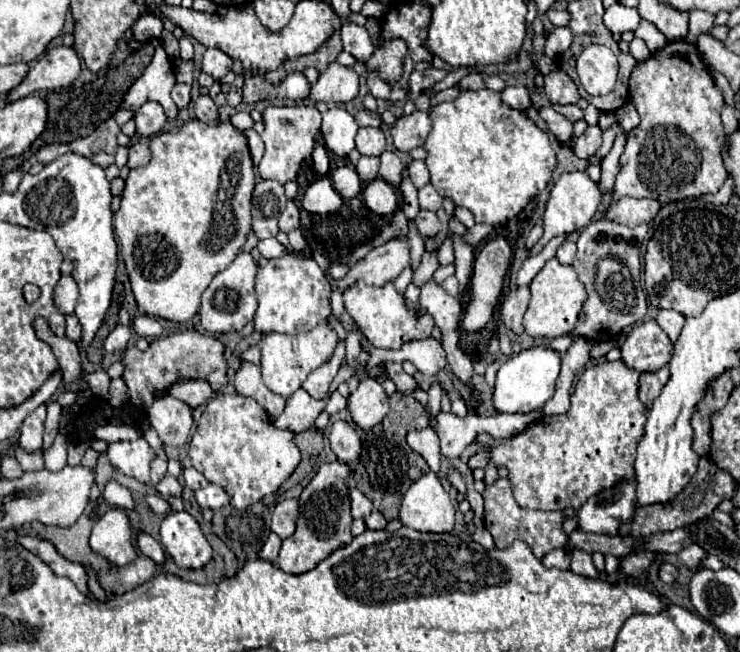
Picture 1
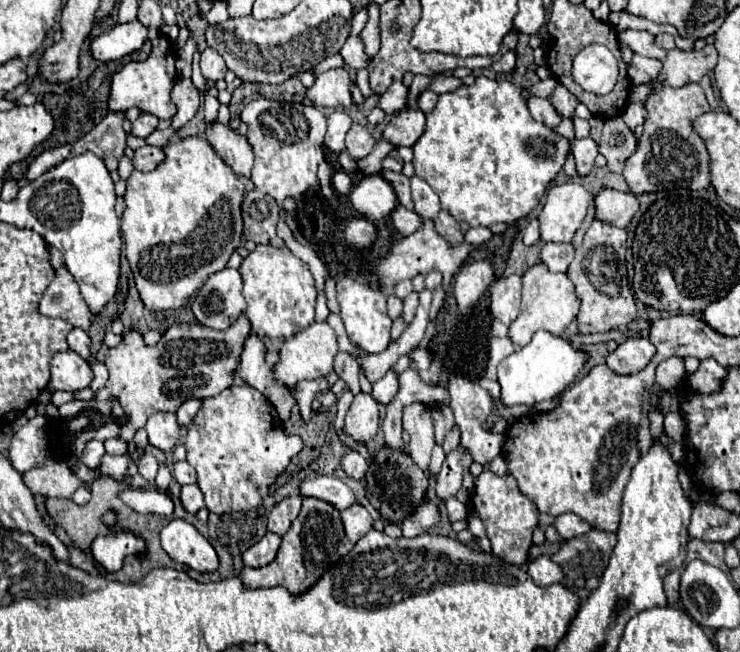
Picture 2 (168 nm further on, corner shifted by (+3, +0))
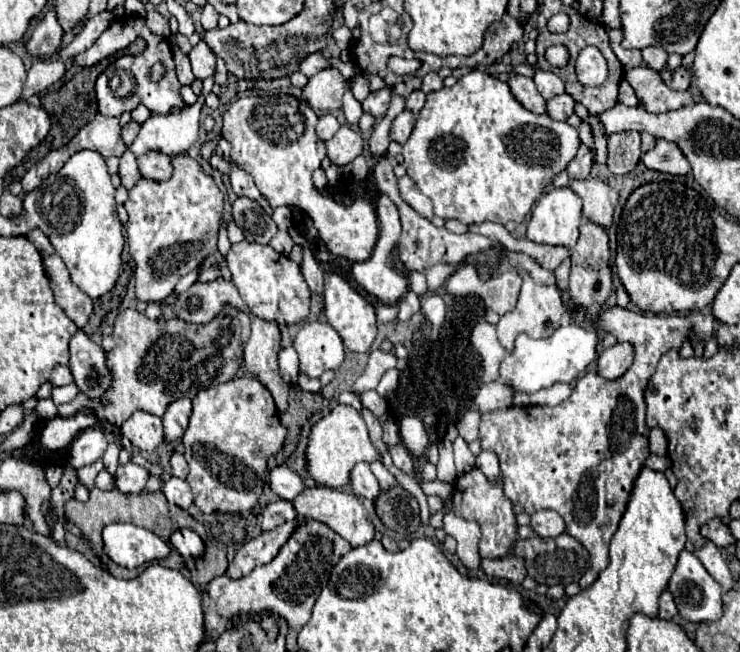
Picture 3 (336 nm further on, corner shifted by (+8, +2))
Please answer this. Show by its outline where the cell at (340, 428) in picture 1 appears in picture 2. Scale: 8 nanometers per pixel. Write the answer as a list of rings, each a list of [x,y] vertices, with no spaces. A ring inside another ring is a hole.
[[[349,449],[343,457],[341,457],[341,467],[343,471],[353,477],[353,479],[363,479],[365,469],[367,469],[367,461],[361,457],[361,453],[357,453],[355,449]]]

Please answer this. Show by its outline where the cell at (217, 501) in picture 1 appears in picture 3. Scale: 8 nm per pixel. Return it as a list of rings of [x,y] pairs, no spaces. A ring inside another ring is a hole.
[[[170,477],[168,481],[164,481],[162,493],[168,499],[168,503],[174,503],[182,509],[188,509],[192,505],[192,499],[194,499],[190,485],[184,479],[178,479],[178,477]]]

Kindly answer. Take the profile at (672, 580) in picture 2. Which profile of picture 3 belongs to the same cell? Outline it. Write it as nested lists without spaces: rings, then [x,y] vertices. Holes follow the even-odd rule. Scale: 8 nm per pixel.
[[[666,589],[666,591],[660,595],[660,613],[658,613],[658,617],[660,617],[660,619],[672,619],[676,613],[678,613],[678,611],[676,611],[674,599],[672,599],[670,591]]]

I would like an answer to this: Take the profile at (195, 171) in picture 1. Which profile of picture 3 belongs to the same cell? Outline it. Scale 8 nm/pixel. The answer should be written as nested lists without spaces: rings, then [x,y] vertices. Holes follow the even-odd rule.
[[[176,155],[172,157],[172,167],[174,173],[168,181],[156,183],[148,179],[140,179],[134,189],[130,189],[130,197],[124,203],[128,211],[128,243],[132,257],[136,261],[136,297],[138,301],[150,303],[156,301],[160,303],[166,299],[180,277],[184,277],[188,271],[196,269],[212,251],[216,251],[216,237],[218,237],[218,227],[222,223],[222,203],[224,197],[220,189],[216,187],[214,179],[202,171],[202,167],[190,157],[190,155]]]

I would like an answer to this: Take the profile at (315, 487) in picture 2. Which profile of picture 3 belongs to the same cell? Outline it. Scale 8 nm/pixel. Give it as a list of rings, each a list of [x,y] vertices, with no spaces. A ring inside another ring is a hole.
[[[280,465],[280,467],[272,469],[268,473],[268,477],[270,477],[270,489],[280,499],[286,499],[286,501],[292,501],[292,497],[296,497],[296,493],[302,493],[304,487],[306,487],[302,483],[302,479],[292,469],[288,469],[286,465]]]

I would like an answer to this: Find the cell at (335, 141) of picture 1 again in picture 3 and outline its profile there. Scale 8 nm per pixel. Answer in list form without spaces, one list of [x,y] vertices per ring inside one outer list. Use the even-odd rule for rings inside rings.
[[[322,115],[320,119],[318,119],[318,125],[316,125],[316,133],[318,133],[318,137],[322,139],[322,141],[328,141],[328,139],[332,139],[334,137],[334,133],[340,129],[340,123],[338,123],[338,119],[334,117],[334,115]]]

